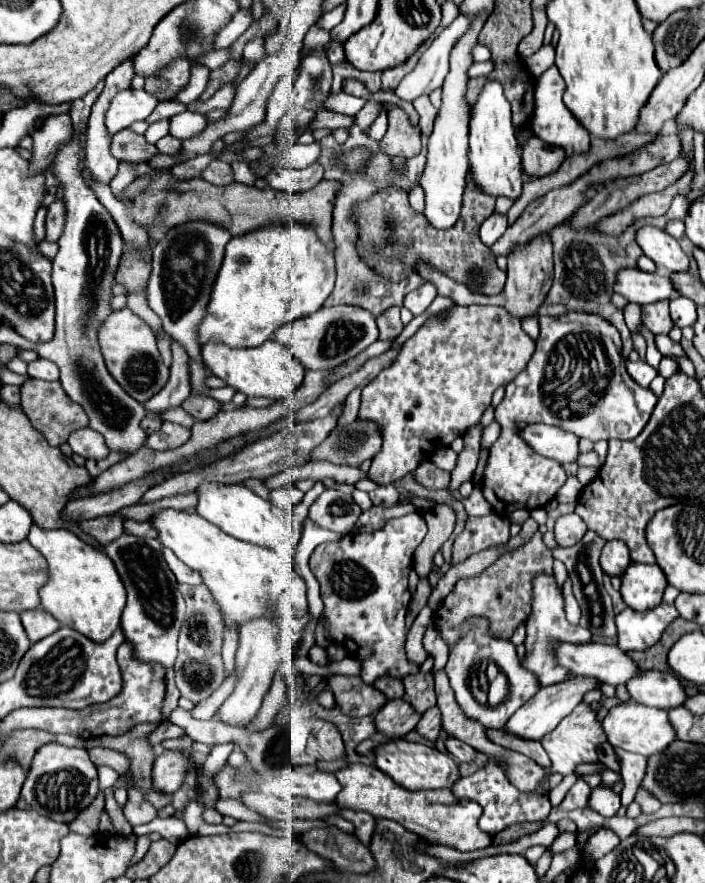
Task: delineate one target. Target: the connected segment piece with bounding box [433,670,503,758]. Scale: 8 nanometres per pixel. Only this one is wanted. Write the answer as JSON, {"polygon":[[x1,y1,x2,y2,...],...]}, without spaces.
{"polygon":[[443,670,433,672,435,678,435,692,437,692,437,706,441,708,443,714,443,728,447,730,449,736,455,736,475,750,485,752,487,756,499,756,503,754,503,748,493,744,487,736,483,726,473,722,473,718,467,718,463,710,459,710,459,702,455,702,455,694,447,682,447,674]]}

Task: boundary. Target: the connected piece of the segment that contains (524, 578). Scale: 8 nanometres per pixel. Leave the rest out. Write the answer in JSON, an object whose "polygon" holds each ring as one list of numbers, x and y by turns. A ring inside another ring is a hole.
{"polygon":[[535,532,533,538,523,544,521,548,503,554,497,562,493,562,489,568,485,568,479,576,459,580,453,588,453,592,443,600,441,608,435,612,435,624,441,632,441,638,445,642,455,642,467,628,465,618,467,616,485,616,491,620,491,634,497,638,511,638,513,630,527,620,531,612,531,578,537,572,551,574,551,548,543,544,543,534]]}

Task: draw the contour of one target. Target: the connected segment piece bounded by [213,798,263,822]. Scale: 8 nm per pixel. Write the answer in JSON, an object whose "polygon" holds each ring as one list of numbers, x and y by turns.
{"polygon":[[219,798,213,806,221,816,231,816,235,820,247,820,247,822,263,822,263,818,257,812,245,808,243,804,239,804,239,800,233,800,233,798,231,800]]}

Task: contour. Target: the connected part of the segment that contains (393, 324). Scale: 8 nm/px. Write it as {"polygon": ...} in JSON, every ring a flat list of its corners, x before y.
{"polygon":[[389,308,385,310,379,318,377,318,377,326,379,326,379,340,393,340,401,334,403,330,403,322,399,320,399,308]]}

